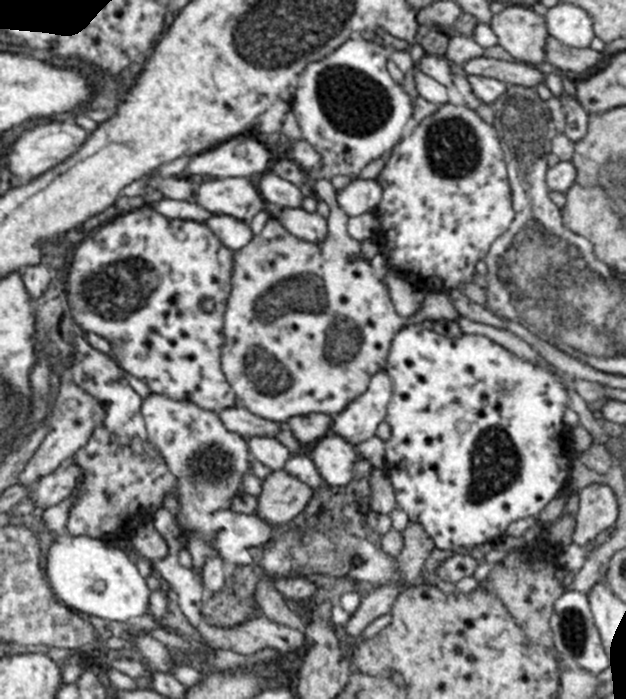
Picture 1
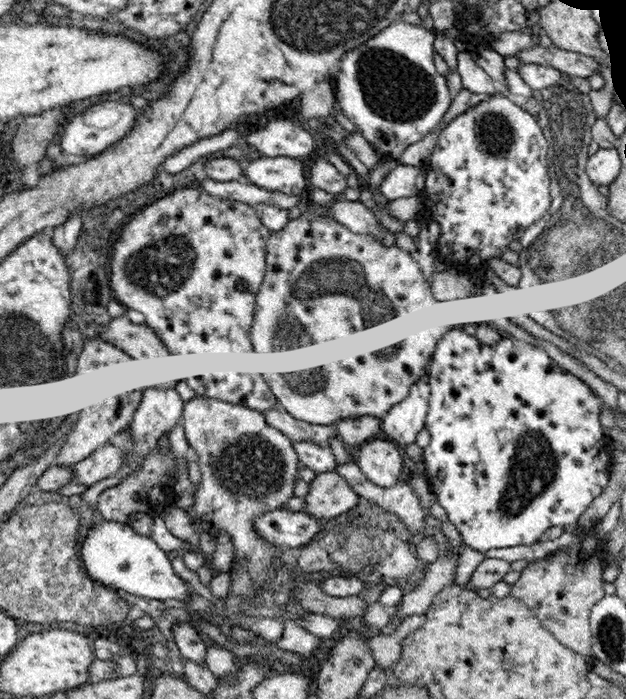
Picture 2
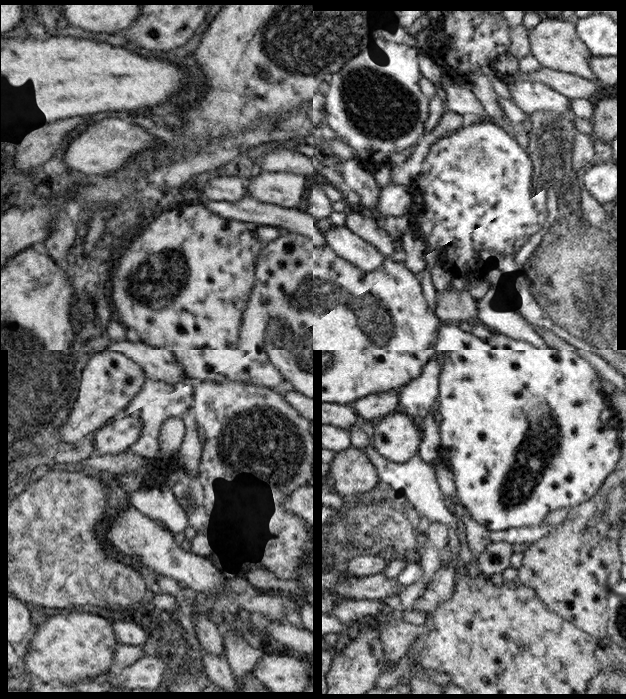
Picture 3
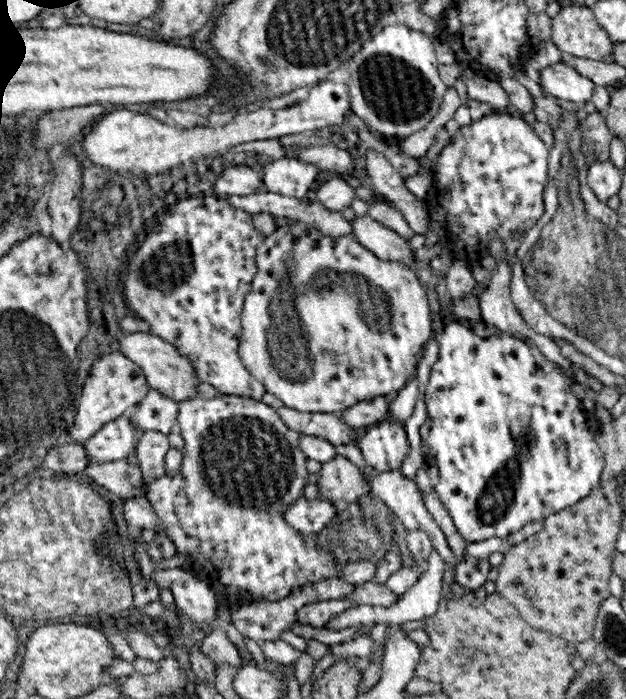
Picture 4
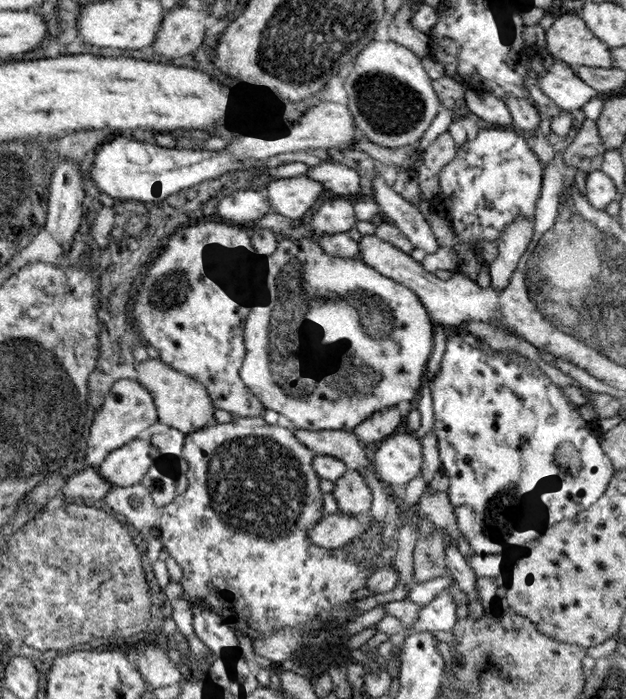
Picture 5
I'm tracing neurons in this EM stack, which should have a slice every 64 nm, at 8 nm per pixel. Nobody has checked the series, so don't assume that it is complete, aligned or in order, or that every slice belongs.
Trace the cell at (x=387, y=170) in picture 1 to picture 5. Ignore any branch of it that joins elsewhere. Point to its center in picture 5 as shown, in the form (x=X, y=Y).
(x=496, y=179)

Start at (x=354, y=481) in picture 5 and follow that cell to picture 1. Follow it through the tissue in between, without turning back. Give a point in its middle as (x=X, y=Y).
(x=282, y=498)

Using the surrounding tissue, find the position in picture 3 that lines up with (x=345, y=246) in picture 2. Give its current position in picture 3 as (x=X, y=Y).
(x=330, y=267)

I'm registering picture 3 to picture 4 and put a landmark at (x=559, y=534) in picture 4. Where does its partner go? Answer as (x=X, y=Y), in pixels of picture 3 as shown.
(x=575, y=524)

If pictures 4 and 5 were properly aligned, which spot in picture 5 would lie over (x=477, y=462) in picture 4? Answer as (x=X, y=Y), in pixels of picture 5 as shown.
(x=487, y=473)

